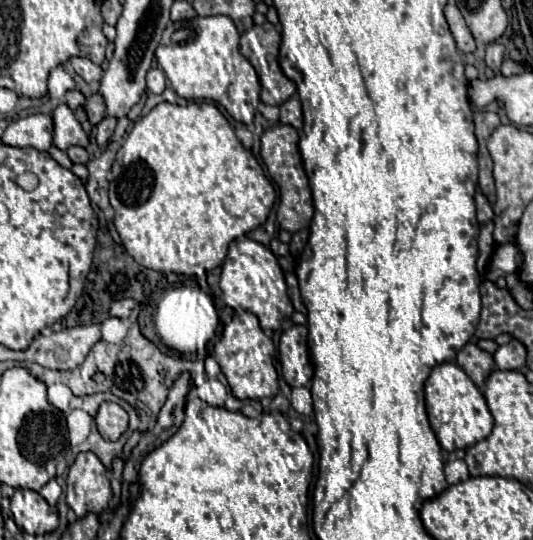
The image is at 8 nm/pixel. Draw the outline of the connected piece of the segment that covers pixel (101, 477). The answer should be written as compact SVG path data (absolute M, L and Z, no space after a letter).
M82 452L76 456L66 478L66 504L76 512L78 518L94 512L100 514L110 498L108 470L92 452Z

